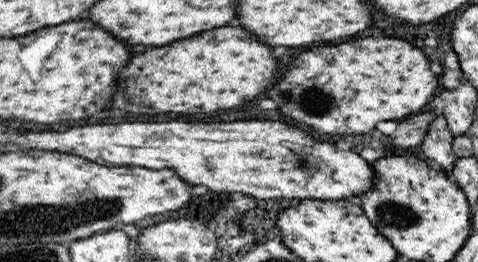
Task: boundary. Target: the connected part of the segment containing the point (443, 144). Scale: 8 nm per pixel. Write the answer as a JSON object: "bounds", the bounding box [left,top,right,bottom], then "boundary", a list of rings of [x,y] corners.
{"bounds":[420,114,459,171],"boundary":[[[440,114],[430,123],[420,148],[427,159],[436,161],[444,171],[450,171],[459,158],[452,149],[452,140],[448,123],[444,115]]]}

